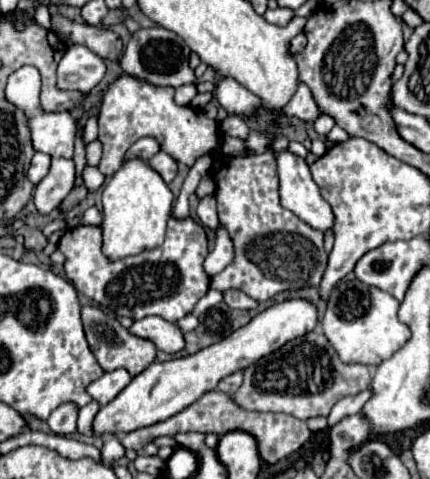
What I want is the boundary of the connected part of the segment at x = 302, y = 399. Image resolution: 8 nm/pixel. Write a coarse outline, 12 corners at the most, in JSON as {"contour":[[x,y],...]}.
{"contour":[[317,330],[245,368],[237,406],[327,416],[371,382]]}

